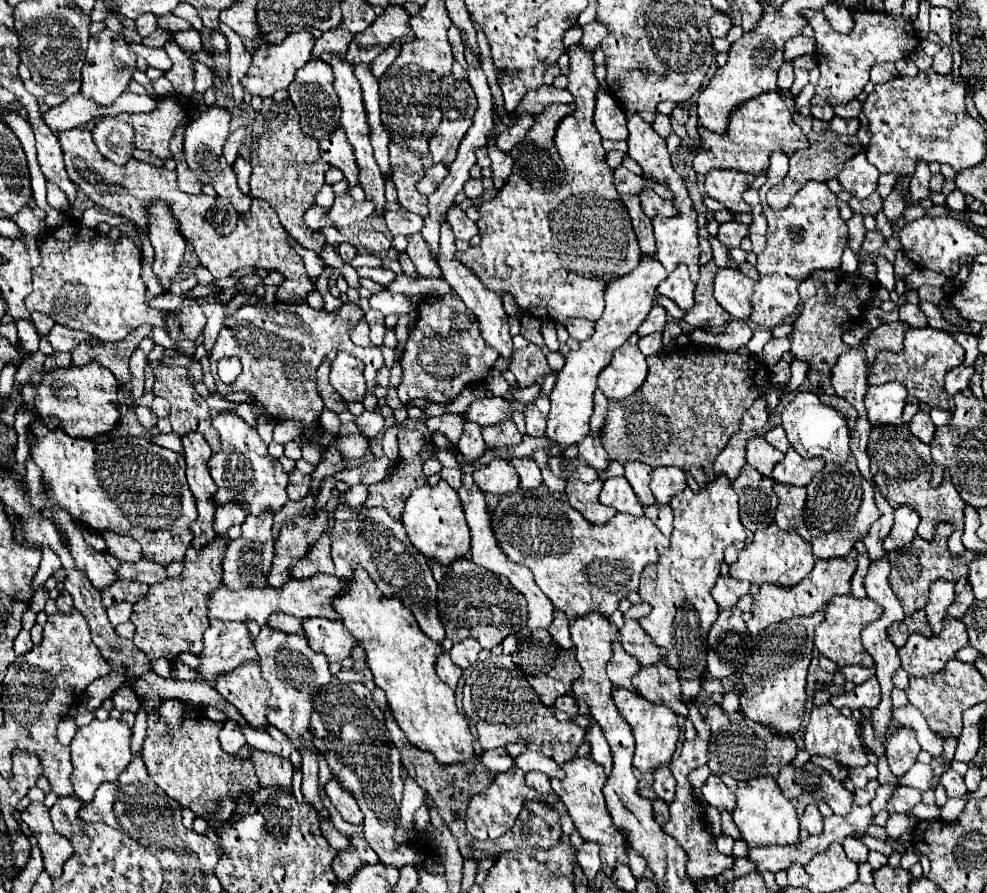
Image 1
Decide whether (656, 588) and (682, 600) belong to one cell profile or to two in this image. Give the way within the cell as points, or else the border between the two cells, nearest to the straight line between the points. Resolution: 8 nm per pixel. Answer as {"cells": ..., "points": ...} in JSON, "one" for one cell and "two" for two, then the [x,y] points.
{"cells":"one","points":[[664,590]]}

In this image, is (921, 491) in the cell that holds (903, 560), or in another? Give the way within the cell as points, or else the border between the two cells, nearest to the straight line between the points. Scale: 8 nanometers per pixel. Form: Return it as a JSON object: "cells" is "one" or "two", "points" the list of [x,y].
{"cells":"two","points":[[918,535],[925,540],[931,541],[935,535],[936,525],[939,525],[941,522],[949,522],[949,524],[954,525]]}

